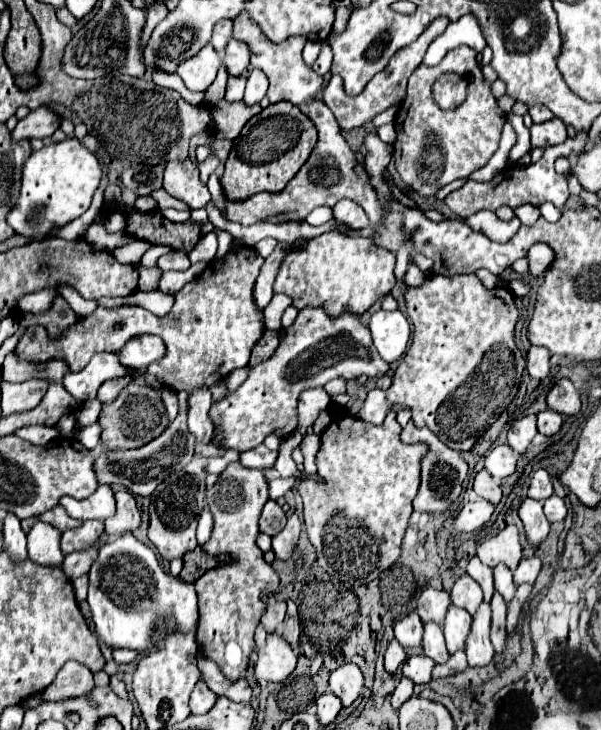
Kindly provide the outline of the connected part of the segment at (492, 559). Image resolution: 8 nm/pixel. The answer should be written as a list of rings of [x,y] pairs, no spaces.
[[[507,525],[493,537],[485,537],[477,547],[477,557],[487,567],[495,567],[505,563],[511,571],[521,561],[521,545],[519,545],[519,531],[515,525]]]

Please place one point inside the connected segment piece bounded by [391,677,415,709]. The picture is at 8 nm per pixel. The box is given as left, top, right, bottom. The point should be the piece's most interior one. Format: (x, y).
(404, 690)

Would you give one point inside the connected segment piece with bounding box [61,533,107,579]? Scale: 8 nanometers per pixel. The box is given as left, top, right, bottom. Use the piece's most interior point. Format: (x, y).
(77, 564)

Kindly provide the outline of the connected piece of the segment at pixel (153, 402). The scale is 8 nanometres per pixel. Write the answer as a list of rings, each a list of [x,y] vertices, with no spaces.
[[[137,381],[129,383],[129,387],[123,387],[121,395],[117,395],[117,399],[113,403],[101,405],[97,423],[101,425],[101,443],[105,443],[105,447],[109,447],[109,449],[141,447],[141,445],[149,443],[151,439],[155,439],[157,435],[161,435],[169,427],[167,411],[165,411],[159,391],[153,387],[147,387],[147,385],[139,385]]]

